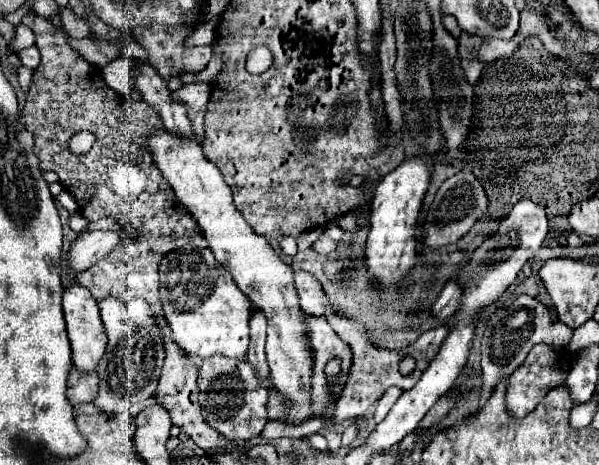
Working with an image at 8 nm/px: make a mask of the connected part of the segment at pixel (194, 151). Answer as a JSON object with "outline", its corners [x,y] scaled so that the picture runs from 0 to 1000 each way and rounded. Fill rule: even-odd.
{"outline":[[[269,275],[259,280],[245,297],[245,314],[255,331],[259,357],[285,396],[295,430],[319,456],[339,508],[349,520],[359,559],[372,568],[386,594],[392,598],[396,615],[416,637],[416,645],[439,667],[446,680],[446,778],[452,796],[456,830],[472,843],[492,873],[476,895],[489,912],[499,912],[523,895],[516,877],[516,834],[519,822],[519,761],[516,735],[509,727],[513,710],[506,701],[509,671],[499,658],[499,641],[489,611],[489,581],[476,568],[456,529],[402,469],[402,456],[389,439],[386,404],[369,378],[369,366],[352,353],[352,344],[339,331],[336,305],[329,297],[309,297],[302,288],[285,288],[282,280]]]}

